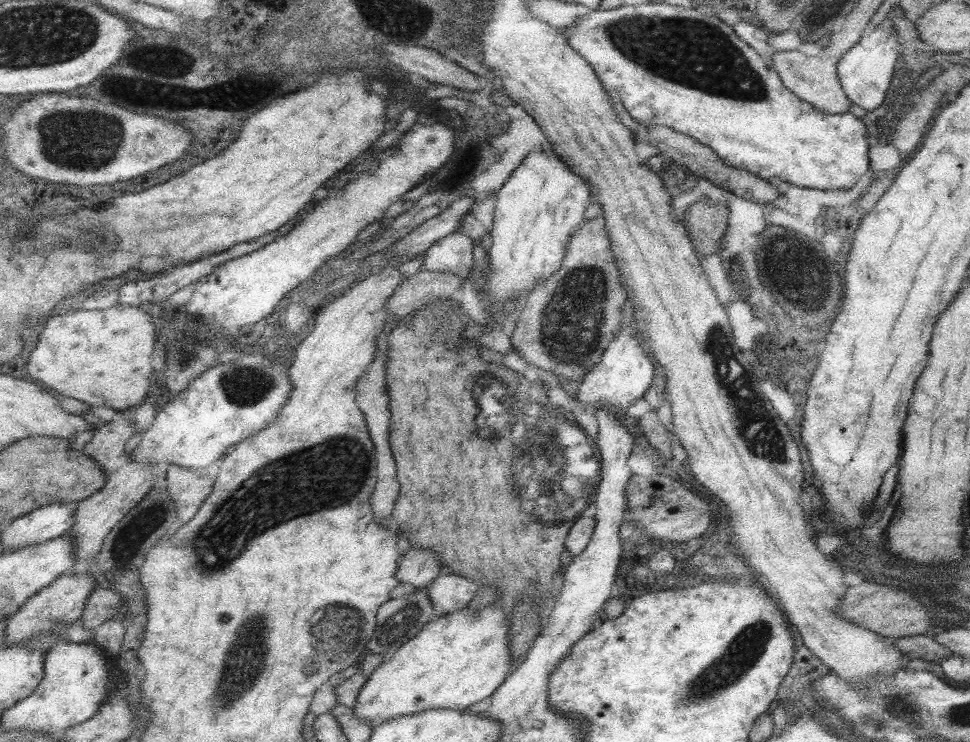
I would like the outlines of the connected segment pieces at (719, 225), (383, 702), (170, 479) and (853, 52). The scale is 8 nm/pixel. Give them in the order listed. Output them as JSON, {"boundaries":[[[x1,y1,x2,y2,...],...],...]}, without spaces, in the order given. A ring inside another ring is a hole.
{"boundaries":[[[703,194,692,204,689,216,685,219,679,216,686,226,692,241,699,240,696,245,699,258,705,258,719,252,718,240,725,234,729,226,729,208,724,200,712,200]],[[487,606,479,611,463,608,428,622,415,638,398,648,388,661,368,676,366,686,361,689,354,706,356,715,361,720,377,726,388,720,411,716,430,708,466,710,477,702,483,702,485,698,493,695,515,670,512,648,510,648,510,626,511,620,505,616,501,608,495,606]],[[178,464,168,466,166,486,177,503,178,522,187,524,214,492,214,482,205,470,193,470]],[[888,18,883,19,867,36,848,48,836,62,840,87,851,104,873,110,883,102,898,55,895,37,891,35,893,31,896,30,892,22]]]}

